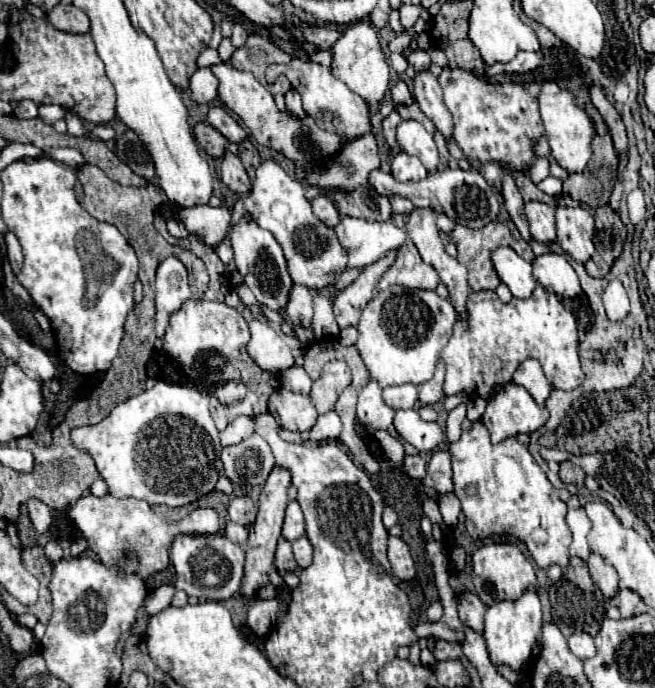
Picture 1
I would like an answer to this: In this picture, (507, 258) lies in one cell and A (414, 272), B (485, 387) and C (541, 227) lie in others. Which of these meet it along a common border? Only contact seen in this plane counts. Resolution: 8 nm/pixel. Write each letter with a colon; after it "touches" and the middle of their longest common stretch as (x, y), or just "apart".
A: apart
B: touches (529, 295)
C: apart

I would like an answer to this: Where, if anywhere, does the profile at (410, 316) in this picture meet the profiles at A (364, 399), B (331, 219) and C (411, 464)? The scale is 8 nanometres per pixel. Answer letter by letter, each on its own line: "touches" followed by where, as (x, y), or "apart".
A: touches (377, 382)
B: apart
C: apart

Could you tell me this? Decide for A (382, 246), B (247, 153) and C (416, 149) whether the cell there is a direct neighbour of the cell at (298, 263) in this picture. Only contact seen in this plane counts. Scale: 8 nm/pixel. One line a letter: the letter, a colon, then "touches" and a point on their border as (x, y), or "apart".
A: touches (341, 246)
B: touches (256, 168)
C: apart

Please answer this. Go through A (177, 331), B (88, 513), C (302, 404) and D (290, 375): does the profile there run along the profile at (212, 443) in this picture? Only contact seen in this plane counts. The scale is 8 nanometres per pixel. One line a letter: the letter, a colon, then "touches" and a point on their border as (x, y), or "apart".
A: touches (211, 414)
B: touches (133, 498)
C: apart
D: apart

